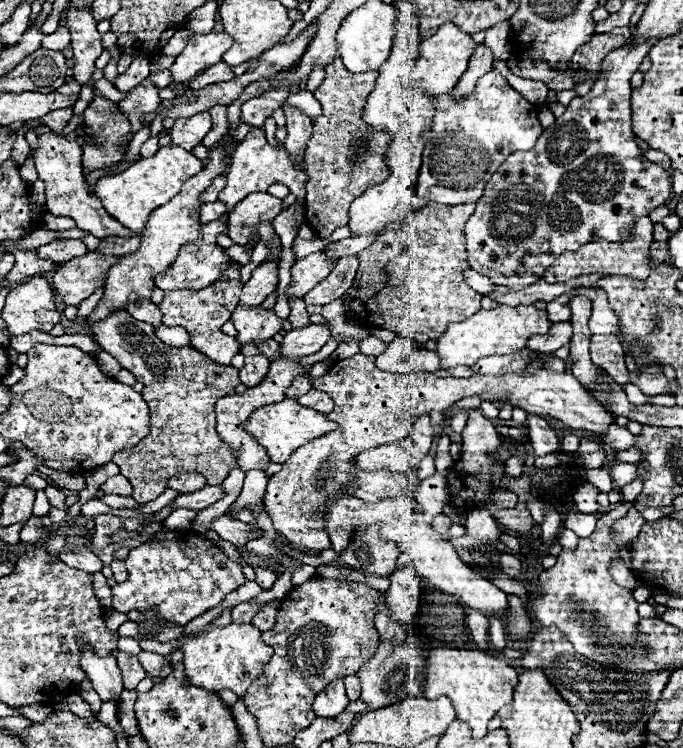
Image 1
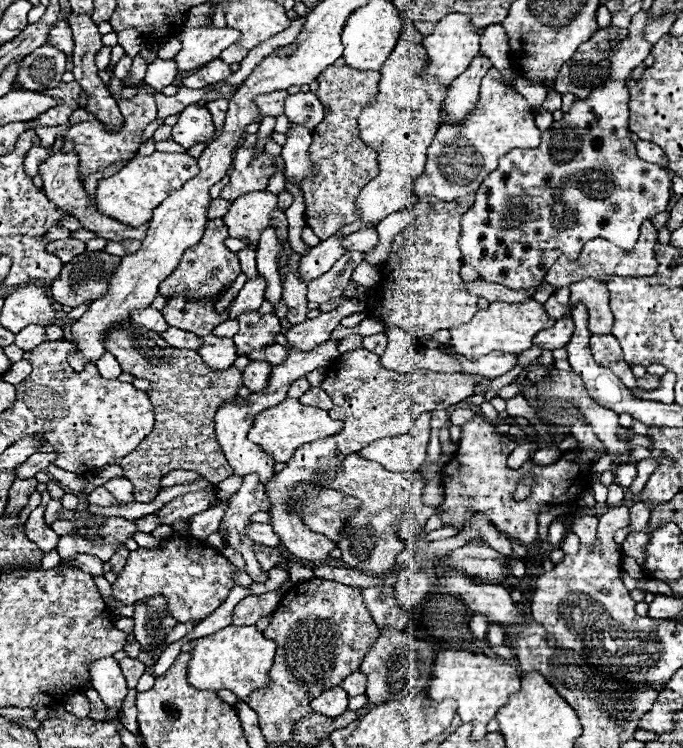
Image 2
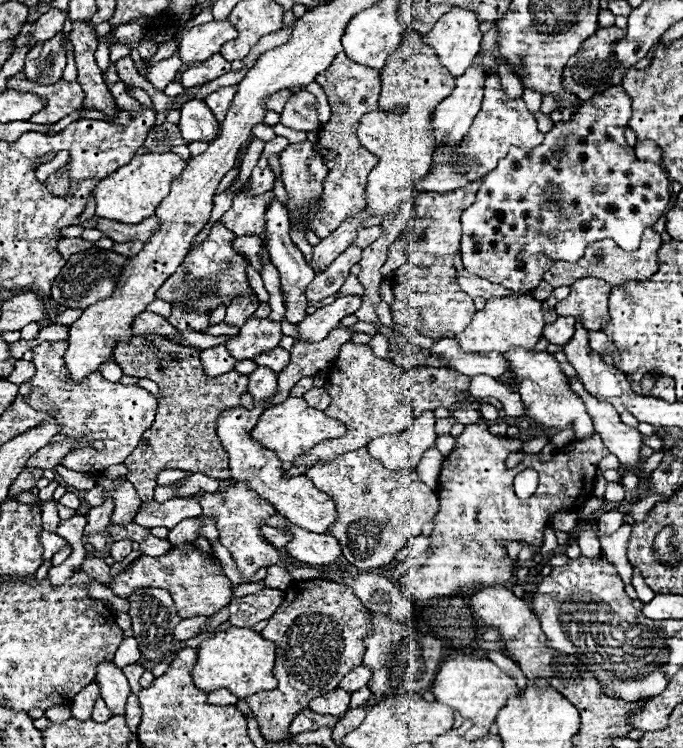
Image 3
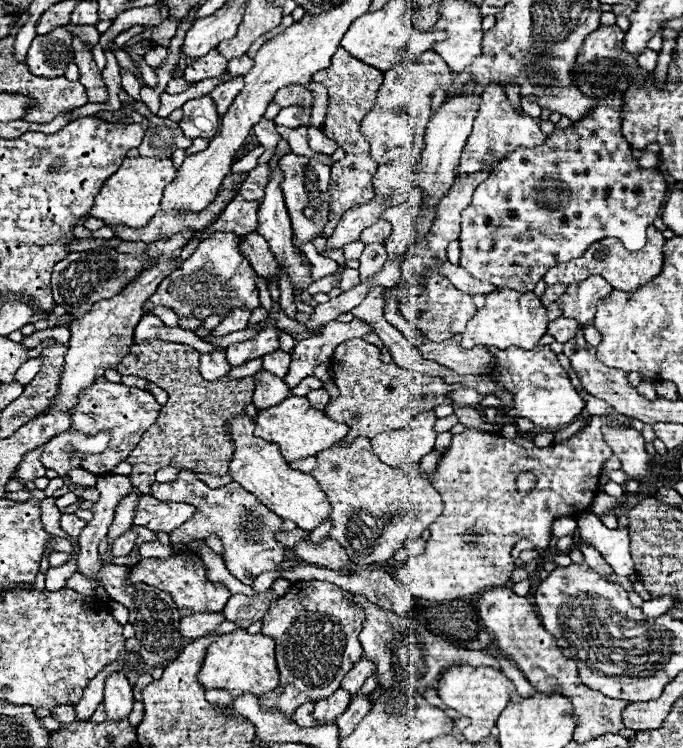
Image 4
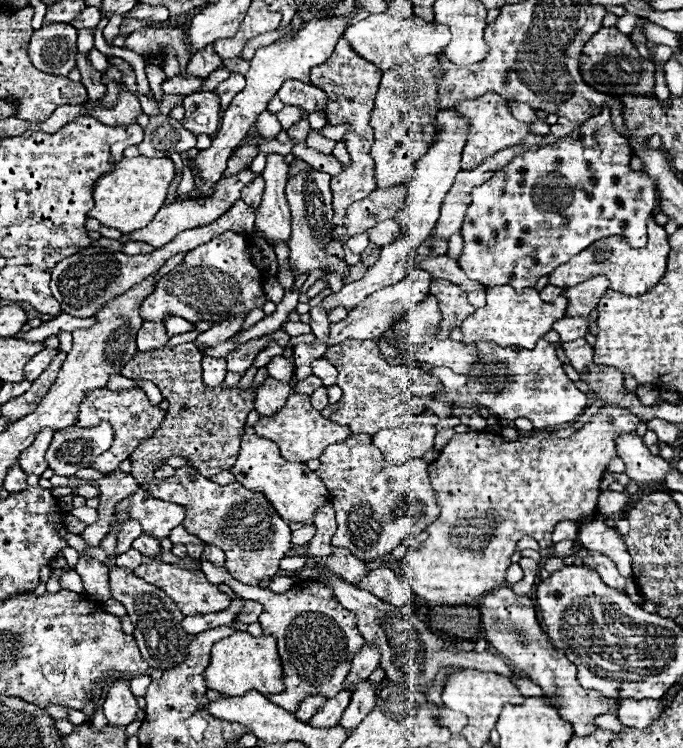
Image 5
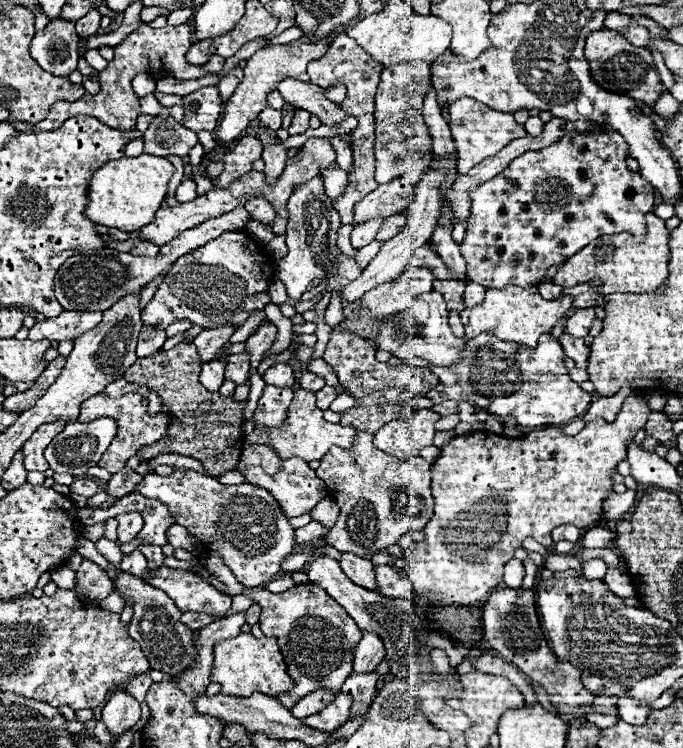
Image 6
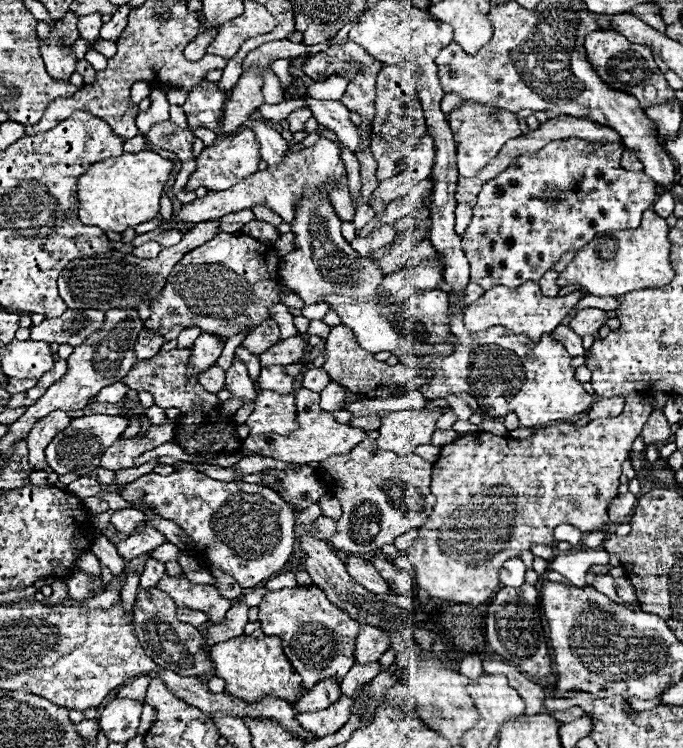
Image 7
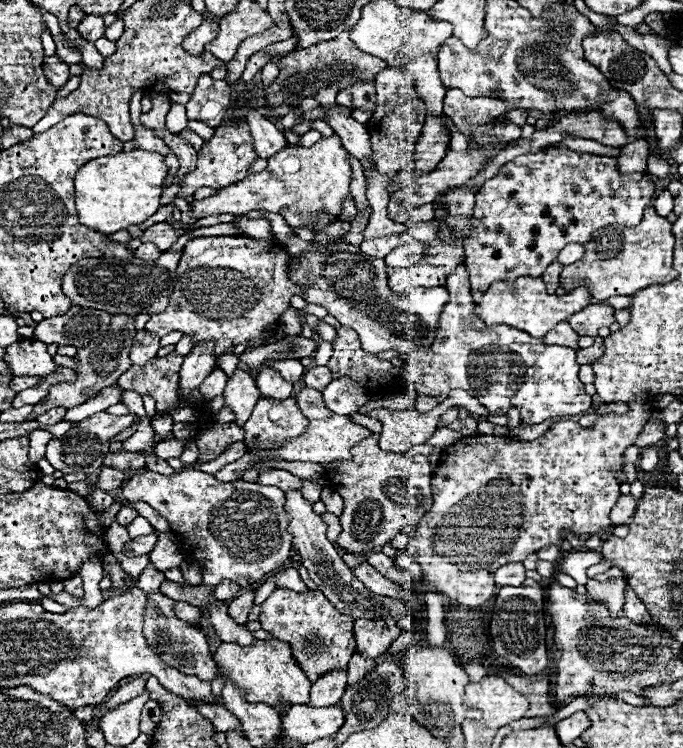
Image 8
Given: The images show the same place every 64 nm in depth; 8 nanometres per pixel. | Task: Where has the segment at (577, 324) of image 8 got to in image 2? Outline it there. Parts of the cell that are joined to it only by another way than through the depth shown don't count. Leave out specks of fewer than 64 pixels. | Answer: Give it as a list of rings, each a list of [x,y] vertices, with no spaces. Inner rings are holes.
[[[562,318],[556,320],[556,324],[540,334],[536,334],[536,338],[532,340],[534,346],[542,348],[542,350],[556,350],[556,348],[564,348],[574,332],[574,324],[572,318]]]

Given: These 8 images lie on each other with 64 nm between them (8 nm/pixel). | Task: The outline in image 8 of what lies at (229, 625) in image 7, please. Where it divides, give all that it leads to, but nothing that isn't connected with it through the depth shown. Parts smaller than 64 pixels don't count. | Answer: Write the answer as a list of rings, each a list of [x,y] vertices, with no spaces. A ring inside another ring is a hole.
[[[248,590],[248,592],[236,596],[236,598],[230,602],[230,610],[228,610],[228,614],[230,614],[230,616],[234,618],[234,622],[238,622],[240,626],[244,626],[244,624],[248,622],[246,616],[248,616],[250,608],[254,606],[252,596],[254,596],[254,590]]]

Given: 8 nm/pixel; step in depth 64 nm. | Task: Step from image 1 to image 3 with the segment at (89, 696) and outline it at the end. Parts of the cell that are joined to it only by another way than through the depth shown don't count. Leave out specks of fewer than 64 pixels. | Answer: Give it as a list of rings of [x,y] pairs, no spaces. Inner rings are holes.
[[[96,698],[96,702],[94,702],[94,712],[92,712],[92,720],[104,722],[104,720],[108,720],[110,716],[112,716],[112,712],[106,708],[104,700],[102,700],[102,698]]]

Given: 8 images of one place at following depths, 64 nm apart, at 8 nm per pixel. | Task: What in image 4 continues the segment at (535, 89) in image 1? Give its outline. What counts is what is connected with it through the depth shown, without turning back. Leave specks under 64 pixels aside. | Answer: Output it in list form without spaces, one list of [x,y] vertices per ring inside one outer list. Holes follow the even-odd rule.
[[[524,96],[522,100],[522,108],[524,108],[524,112],[526,114],[530,114],[530,116],[534,116],[534,118],[540,118],[540,106],[538,106],[538,102],[536,102],[536,98],[534,96]]]

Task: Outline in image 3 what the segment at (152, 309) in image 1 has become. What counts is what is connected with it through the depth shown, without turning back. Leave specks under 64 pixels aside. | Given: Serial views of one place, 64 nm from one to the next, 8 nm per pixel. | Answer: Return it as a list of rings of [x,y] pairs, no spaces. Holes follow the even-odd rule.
[[[144,310],[142,314],[138,314],[134,318],[134,324],[132,324],[132,334],[144,334],[144,332],[150,332],[150,334],[158,334],[158,336],[168,336],[172,338],[176,334],[176,328],[168,324],[166,318],[154,314],[154,312],[148,312]]]

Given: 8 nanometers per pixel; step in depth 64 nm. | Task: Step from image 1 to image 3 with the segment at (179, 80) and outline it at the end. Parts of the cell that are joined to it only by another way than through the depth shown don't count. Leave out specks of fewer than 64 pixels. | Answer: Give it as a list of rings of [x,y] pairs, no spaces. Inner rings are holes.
[[[228,20],[208,22],[208,24],[188,28],[182,32],[182,40],[180,40],[180,60],[186,66],[204,62],[212,54],[218,54],[224,42],[232,42],[236,38],[238,32]]]

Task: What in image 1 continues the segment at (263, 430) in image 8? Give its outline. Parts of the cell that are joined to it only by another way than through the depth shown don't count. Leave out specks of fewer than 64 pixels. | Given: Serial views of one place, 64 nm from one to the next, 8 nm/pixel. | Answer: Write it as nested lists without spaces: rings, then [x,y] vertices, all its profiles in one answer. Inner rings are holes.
[[[256,356],[256,358],[244,358],[244,366],[240,368],[240,380],[246,384],[246,386],[258,386],[262,382],[262,378],[266,376],[268,372],[268,358],[264,356]]]

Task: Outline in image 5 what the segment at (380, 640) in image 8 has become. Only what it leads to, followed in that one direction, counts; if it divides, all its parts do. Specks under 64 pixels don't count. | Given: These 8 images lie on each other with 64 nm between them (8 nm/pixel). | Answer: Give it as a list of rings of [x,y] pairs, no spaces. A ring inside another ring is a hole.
[[[364,644],[364,648],[352,660],[352,670],[344,682],[344,688],[352,690],[354,684],[366,680],[378,668],[378,662],[380,662],[380,652],[374,646]]]

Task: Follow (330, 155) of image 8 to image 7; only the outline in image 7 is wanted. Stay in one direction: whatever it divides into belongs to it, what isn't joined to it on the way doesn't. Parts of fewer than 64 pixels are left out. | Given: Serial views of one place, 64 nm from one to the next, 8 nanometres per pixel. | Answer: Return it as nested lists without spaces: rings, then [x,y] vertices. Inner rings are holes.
[[[320,138],[314,146],[308,146],[308,148],[302,148],[298,152],[286,154],[282,158],[282,164],[276,166],[276,168],[258,170],[256,174],[250,174],[248,178],[240,180],[236,186],[232,186],[228,190],[222,190],[222,192],[212,192],[210,190],[204,198],[196,198],[190,204],[182,204],[182,208],[176,214],[172,214],[172,218],[168,222],[160,220],[156,224],[156,228],[182,230],[184,226],[196,226],[198,222],[216,220],[216,218],[222,218],[226,214],[246,210],[254,204],[268,206],[284,222],[290,224],[292,218],[294,218],[294,206],[302,196],[324,196],[324,198],[328,198],[328,192],[326,192],[328,178],[340,178],[344,174],[346,174],[346,168],[340,162],[338,144],[334,144],[326,138]]]

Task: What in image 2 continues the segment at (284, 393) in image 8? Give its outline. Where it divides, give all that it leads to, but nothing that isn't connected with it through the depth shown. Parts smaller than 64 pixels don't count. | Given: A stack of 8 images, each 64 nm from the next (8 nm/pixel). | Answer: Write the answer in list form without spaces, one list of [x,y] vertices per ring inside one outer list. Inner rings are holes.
[[[272,344],[272,346],[266,346],[264,350],[252,350],[246,354],[250,360],[266,360],[268,364],[272,366],[278,366],[280,362],[284,362],[284,358],[288,356],[288,350],[280,344]]]

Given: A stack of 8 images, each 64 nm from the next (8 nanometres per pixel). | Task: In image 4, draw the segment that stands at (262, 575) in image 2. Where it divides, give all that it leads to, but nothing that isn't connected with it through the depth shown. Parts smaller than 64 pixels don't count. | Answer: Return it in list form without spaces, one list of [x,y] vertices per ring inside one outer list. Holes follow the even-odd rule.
[[[180,470],[174,482],[166,482],[166,484],[156,482],[152,486],[152,496],[162,502],[194,504],[198,508],[196,514],[170,534],[170,544],[188,544],[196,538],[218,534],[224,544],[226,568],[240,582],[250,586],[256,580],[256,576],[274,570],[282,562],[284,546],[280,546],[274,538],[274,532],[282,530],[282,520],[270,508],[266,508],[254,494],[246,492],[238,482],[230,482],[222,488],[210,490],[204,482],[196,478],[194,472]]]

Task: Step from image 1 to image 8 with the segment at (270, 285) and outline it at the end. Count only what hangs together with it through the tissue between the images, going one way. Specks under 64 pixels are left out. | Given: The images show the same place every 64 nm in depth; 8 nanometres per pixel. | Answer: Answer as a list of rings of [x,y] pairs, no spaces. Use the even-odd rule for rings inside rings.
[[[200,342],[200,346],[192,348],[180,370],[182,396],[190,396],[190,392],[202,384],[202,380],[212,372],[216,358],[218,356],[212,354],[212,342]]]

